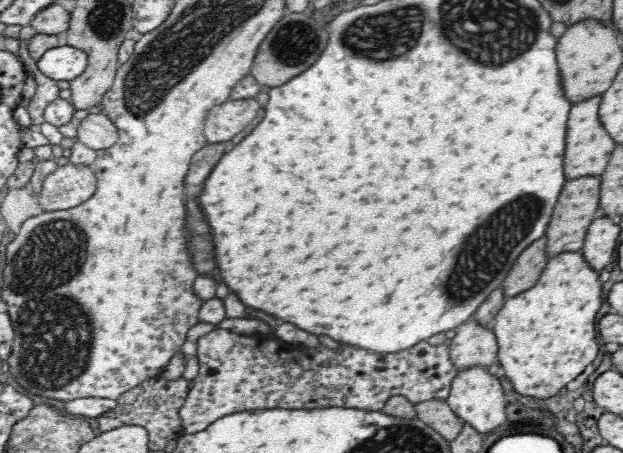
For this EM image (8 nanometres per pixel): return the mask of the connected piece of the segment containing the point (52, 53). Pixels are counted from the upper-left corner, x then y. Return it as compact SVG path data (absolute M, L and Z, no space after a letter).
M58 46L47 49L37 59L36 67L50 79L70 81L86 69L86 54L72 46Z

